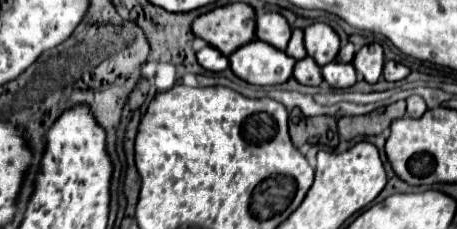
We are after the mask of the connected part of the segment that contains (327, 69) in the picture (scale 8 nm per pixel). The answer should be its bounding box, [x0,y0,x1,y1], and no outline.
[321,62,357,90]

